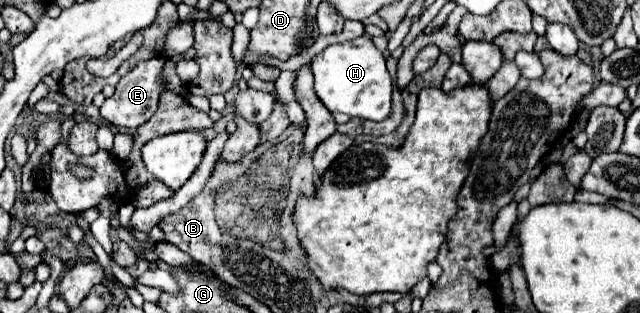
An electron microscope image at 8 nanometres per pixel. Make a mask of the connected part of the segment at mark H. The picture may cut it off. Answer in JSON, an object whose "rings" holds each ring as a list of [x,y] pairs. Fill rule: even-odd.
{"rings":[[[368,35],[348,43],[326,47],[310,63],[314,73],[314,89],[320,101],[334,113],[346,113],[368,121],[382,121],[392,111],[392,79],[386,69],[384,55],[376,49]]]}

